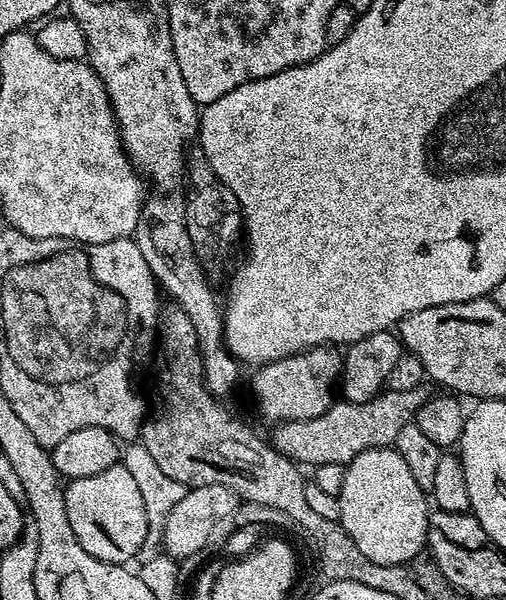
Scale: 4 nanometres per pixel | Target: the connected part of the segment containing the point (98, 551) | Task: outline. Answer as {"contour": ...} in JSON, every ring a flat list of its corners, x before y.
{"contour":[[124,465,70,480,63,496,69,513,69,525,73,525,73,533,77,533,77,541,85,553,93,553,93,557,106,563,124,565,138,556,147,533,145,504,132,474]]}

